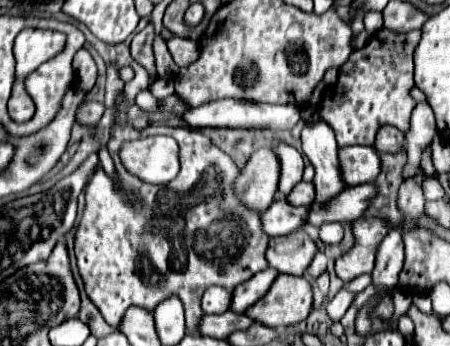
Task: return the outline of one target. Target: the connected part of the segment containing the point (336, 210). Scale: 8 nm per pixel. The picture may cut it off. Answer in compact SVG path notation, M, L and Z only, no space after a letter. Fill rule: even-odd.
M360 184L360 186L348 186L334 202L328 202L326 206L318 206L316 202L310 206L310 226L318 228L322 222L350 222L360 218L370 200L376 196L374 184Z

